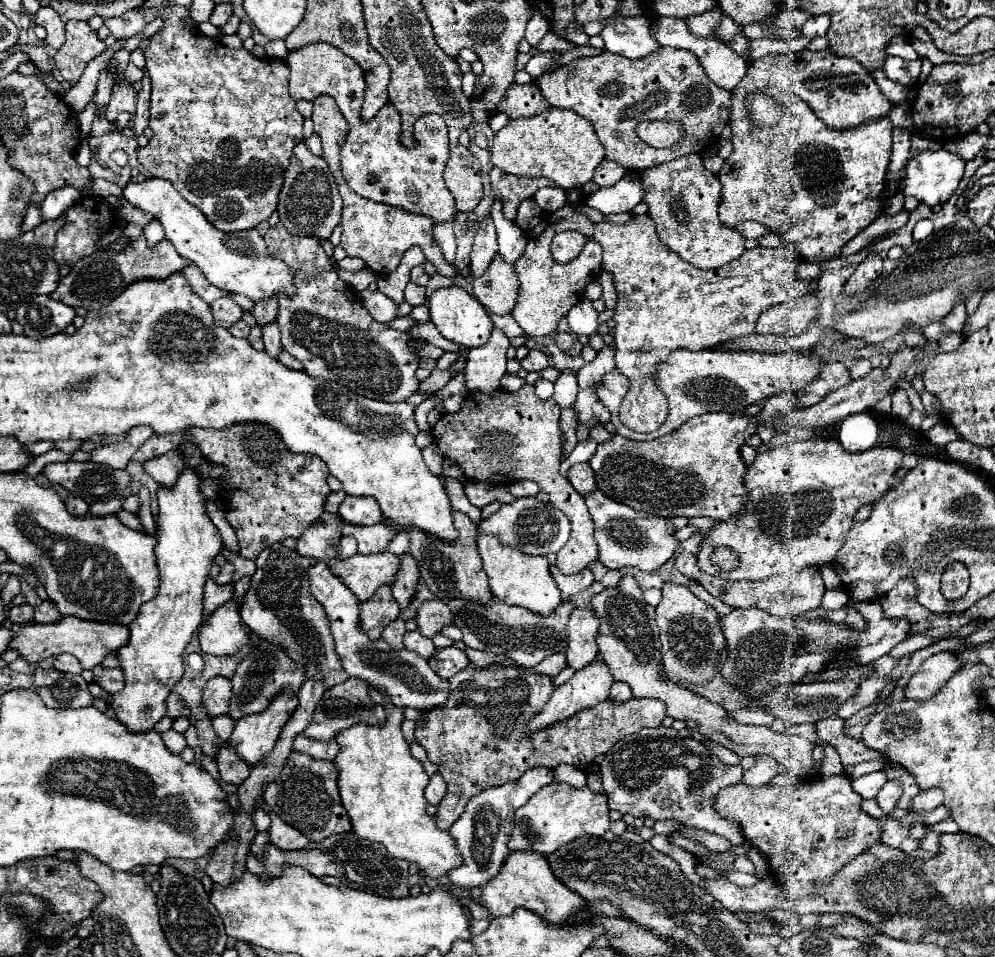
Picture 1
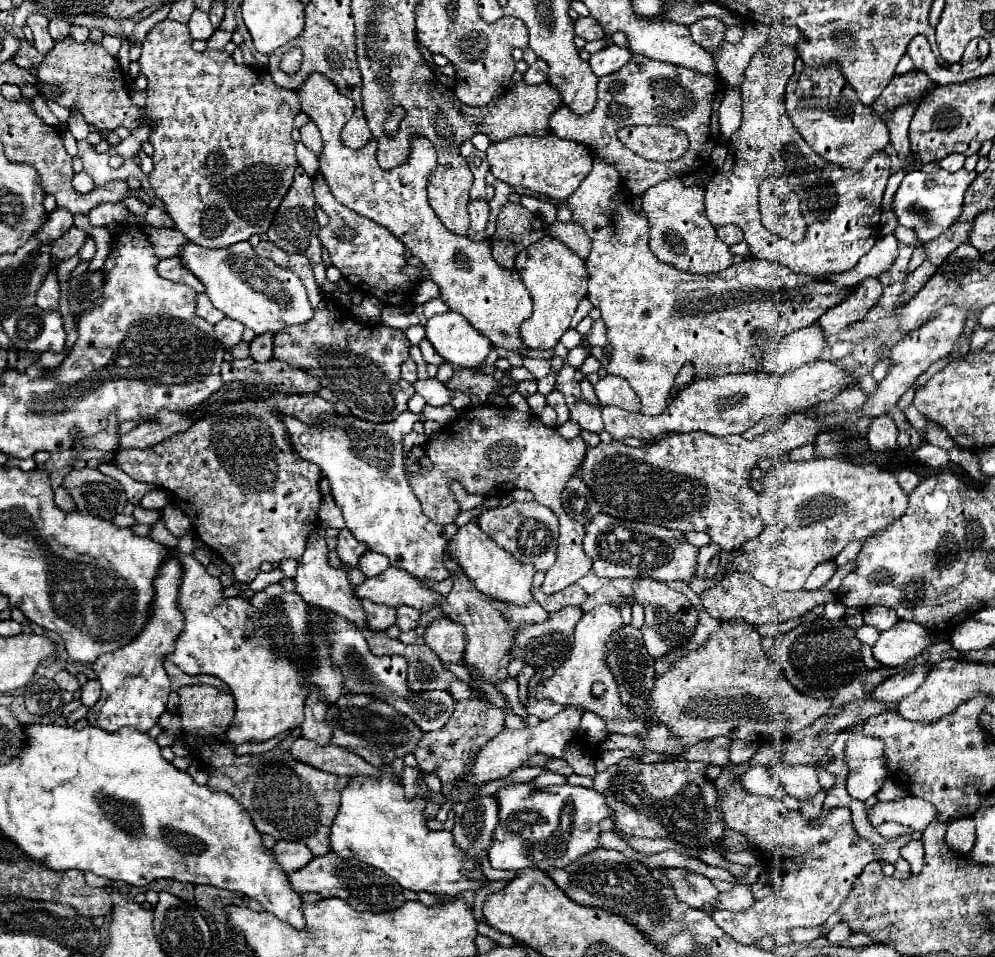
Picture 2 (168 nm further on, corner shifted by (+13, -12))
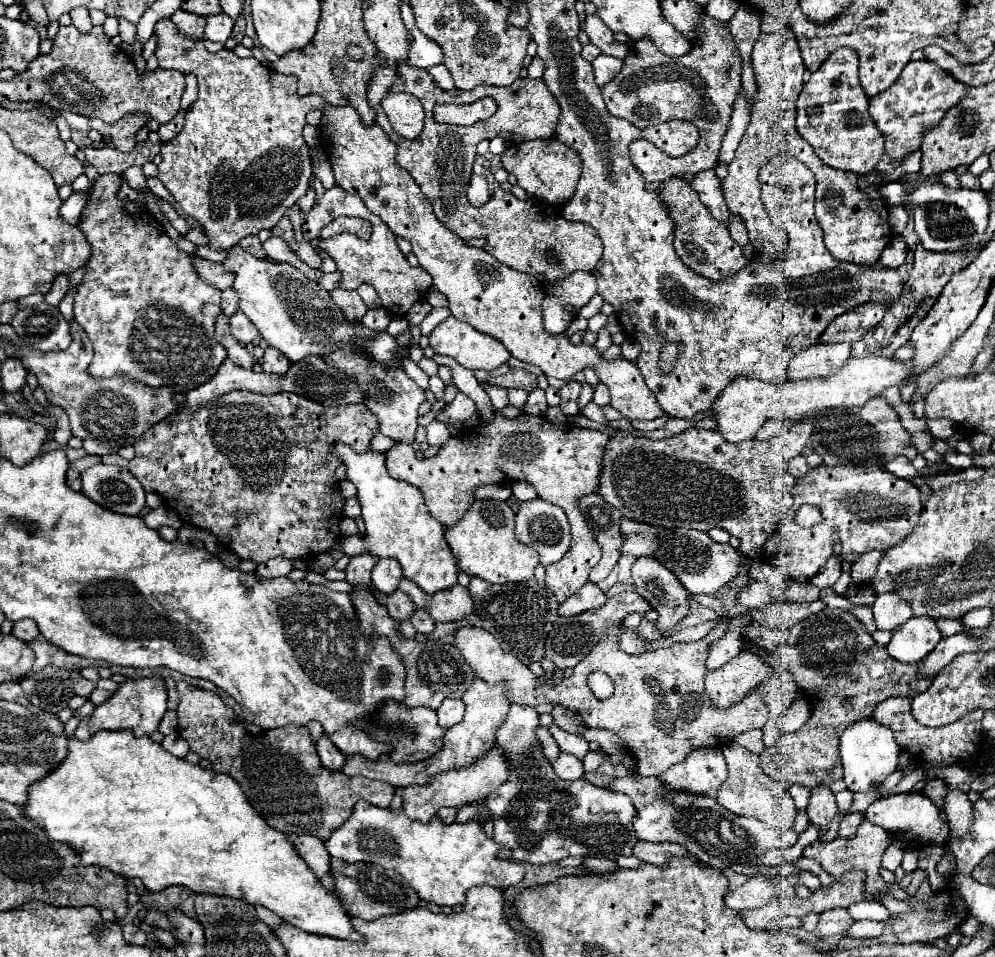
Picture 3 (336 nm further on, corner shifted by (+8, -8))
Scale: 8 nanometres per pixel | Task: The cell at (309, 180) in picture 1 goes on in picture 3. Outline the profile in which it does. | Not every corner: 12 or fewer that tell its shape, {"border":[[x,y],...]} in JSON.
{"border":[[315,191],[285,213],[273,235],[285,239],[301,261],[321,267],[321,257],[305,241],[301,221],[315,203]]}

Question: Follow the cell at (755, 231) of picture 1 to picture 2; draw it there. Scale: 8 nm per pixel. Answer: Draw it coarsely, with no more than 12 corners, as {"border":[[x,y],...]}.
{"border":[[736,225],[720,227],[718,237],[728,247],[744,241]]}

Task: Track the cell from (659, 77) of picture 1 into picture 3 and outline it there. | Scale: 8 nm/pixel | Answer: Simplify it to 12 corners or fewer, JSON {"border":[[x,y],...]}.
{"border":[[701,13],[701,45],[667,57],[643,37],[603,87],[635,127],[687,119],[697,147],[631,161],[647,183],[717,167],[743,59]]}

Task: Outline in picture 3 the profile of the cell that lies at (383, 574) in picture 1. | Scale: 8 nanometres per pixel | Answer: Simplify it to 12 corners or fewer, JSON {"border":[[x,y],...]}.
{"border":[[407,579],[399,589],[435,621],[461,621],[475,611],[469,589],[455,585],[433,597]]}

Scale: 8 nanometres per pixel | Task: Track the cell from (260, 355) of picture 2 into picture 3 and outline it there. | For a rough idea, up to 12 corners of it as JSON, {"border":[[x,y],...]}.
{"border":[[267,347],[261,359],[265,373],[285,375],[289,361],[277,353]]}

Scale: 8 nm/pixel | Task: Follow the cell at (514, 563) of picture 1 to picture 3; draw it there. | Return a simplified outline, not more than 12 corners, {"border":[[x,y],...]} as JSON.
{"border":[[475,499],[445,537],[461,571],[521,583],[539,565],[507,501]]}

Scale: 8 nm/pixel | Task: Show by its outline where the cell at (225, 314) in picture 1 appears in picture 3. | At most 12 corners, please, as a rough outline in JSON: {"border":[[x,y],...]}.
{"border":[[241,311],[231,317],[233,337],[249,343],[259,335],[257,327]]}

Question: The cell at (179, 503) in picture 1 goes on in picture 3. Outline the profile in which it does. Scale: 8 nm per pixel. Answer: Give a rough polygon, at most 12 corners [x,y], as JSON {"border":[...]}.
{"border":[[161,677],[127,679],[75,737],[157,731],[167,711]]}

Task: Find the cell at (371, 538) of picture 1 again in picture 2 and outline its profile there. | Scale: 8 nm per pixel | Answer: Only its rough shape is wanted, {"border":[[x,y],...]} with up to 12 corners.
{"border":[[376,551],[360,557],[366,577],[380,575],[390,565],[388,557]]}

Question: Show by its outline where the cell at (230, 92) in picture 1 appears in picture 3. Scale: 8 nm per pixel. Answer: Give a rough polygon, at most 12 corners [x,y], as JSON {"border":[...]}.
{"border":[[155,27],[195,73],[159,179],[231,249],[307,193],[319,95]]}

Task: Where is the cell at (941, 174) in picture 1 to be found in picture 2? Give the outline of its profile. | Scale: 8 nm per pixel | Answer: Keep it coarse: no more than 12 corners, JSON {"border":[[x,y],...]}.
{"border":[[910,171],[892,211],[928,243],[962,209],[976,171]]}

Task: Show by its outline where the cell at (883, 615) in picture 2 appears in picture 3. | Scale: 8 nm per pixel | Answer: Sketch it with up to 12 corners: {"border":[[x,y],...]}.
{"border":[[897,593],[873,603],[877,629],[893,631],[913,616]]}

